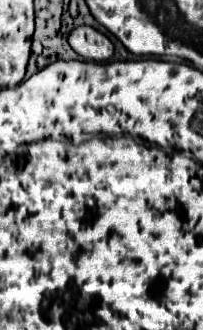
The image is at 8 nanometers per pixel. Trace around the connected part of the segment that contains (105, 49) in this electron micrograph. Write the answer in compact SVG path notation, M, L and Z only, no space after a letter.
M77 26L69 32L69 46L85 60L105 62L113 56L111 40L91 26Z

